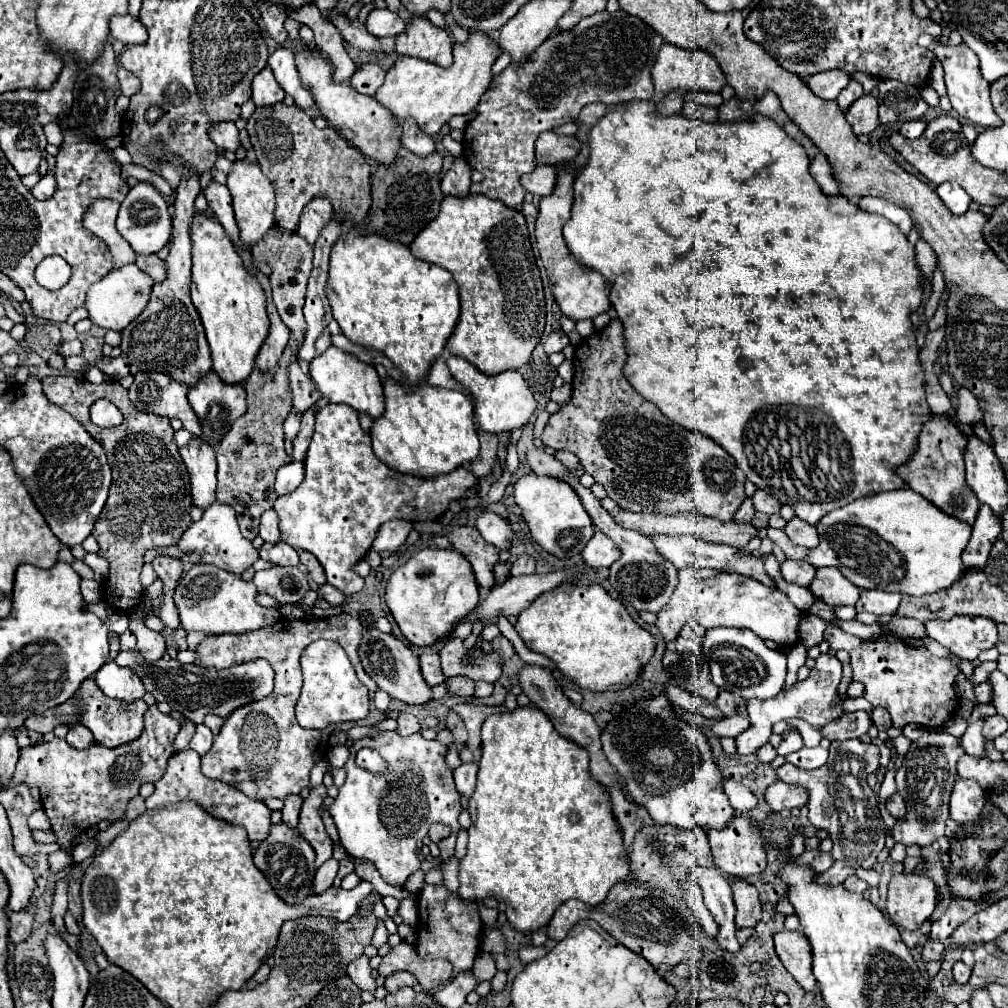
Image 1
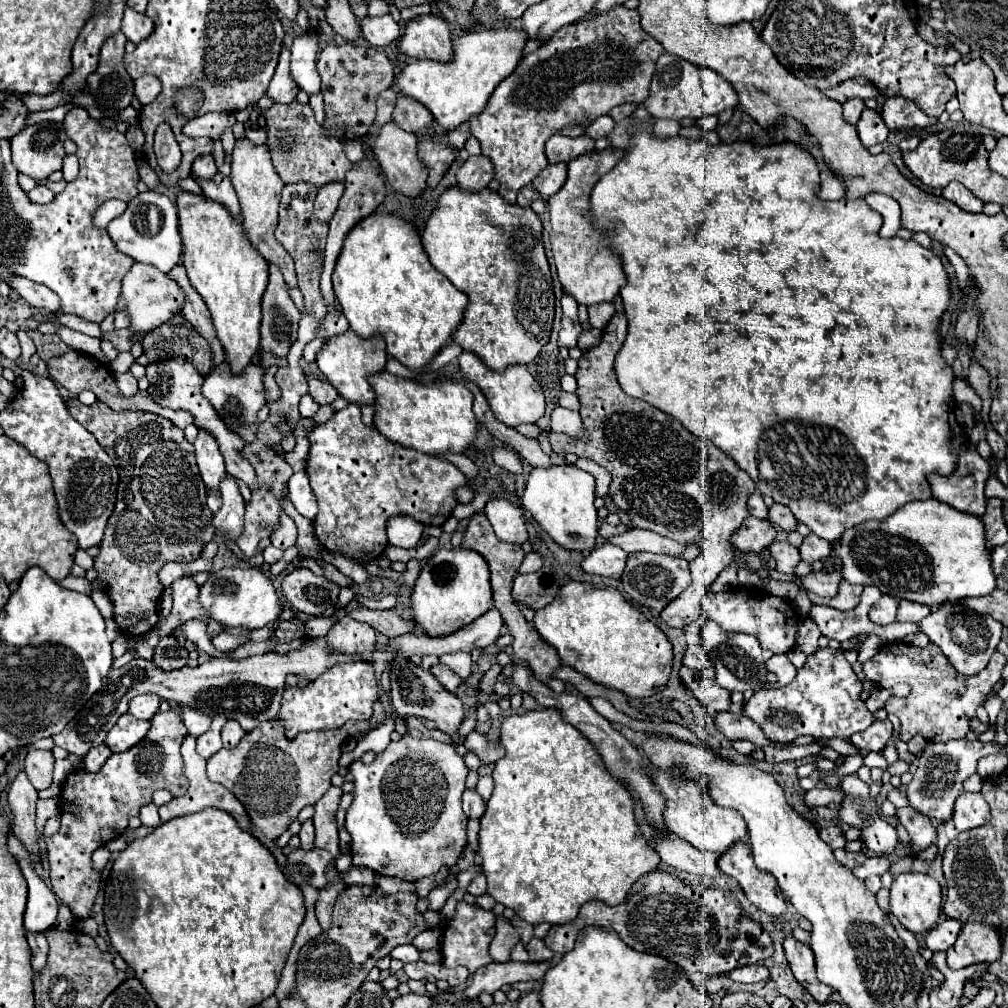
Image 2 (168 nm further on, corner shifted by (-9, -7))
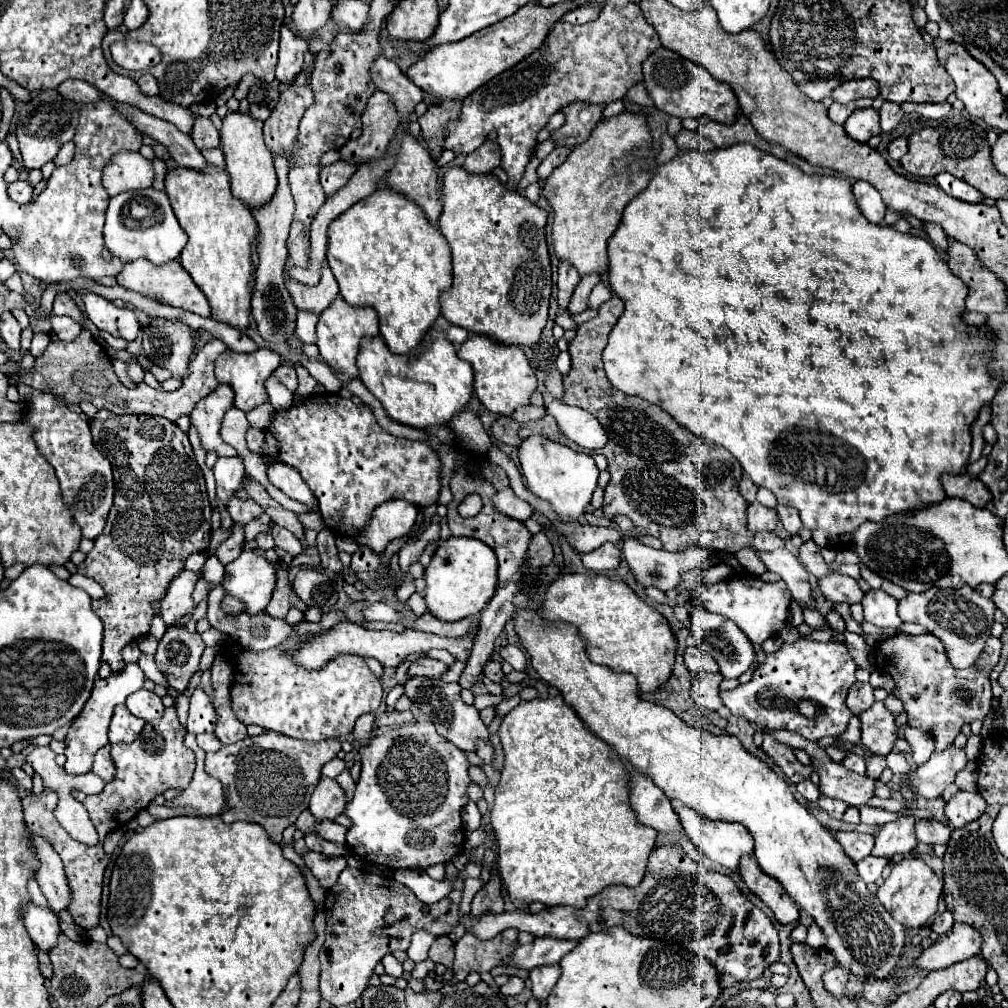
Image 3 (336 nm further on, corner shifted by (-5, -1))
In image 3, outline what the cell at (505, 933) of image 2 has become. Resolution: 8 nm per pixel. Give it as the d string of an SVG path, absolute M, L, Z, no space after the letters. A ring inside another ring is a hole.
M497 868L493 870L493 876L491 876L491 882L481 888L473 902L471 902L471 912L473 914L485 914L485 912L503 912L503 898L501 898L501 878L497 874Z

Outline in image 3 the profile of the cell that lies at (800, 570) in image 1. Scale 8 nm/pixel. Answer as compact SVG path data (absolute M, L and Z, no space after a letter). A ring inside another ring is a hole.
M829 572L825 578L819 580L819 588L823 592L823 596L833 602L833 604L855 604L863 600L863 592L857 584L855 578L839 574L839 572Z

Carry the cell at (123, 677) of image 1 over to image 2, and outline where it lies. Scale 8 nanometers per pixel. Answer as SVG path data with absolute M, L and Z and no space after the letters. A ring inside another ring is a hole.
M153 694L135 696L135 698L129 702L129 712L131 712L135 718L151 720L153 714L159 710L159 702L161 702L161 698L159 698L159 696L153 696Z

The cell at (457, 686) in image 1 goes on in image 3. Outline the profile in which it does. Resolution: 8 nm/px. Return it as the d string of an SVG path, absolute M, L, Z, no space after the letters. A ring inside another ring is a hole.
M487 662L485 664L485 676L491 678L493 682L501 682L503 680L503 670L501 670L501 662Z

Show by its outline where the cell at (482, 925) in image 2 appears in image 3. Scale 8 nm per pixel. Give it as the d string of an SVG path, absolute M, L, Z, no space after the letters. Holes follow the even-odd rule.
M505 930L497 934L493 940L479 940L473 934L465 934L455 944L455 962L453 962L453 979L447 981L436 981L434 978L423 979L425 988L429 992L441 989L446 984L455 984L465 981L469 972L489 972L493 966L503 964L513 956L513 950L517 948L517 930Z

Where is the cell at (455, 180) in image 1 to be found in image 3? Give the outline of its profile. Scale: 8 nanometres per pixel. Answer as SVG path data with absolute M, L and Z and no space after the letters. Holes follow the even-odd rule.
M483 142L475 152L465 156L463 168L471 174L489 174L493 168L501 164L501 150L497 150L497 142Z

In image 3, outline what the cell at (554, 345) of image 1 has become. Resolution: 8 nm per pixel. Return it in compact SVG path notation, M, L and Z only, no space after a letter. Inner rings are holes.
M569 262L559 264L559 282L557 282L557 286L559 286L559 308L567 310L569 298L571 298L579 280L581 280L581 276L577 274L575 266L569 266Z

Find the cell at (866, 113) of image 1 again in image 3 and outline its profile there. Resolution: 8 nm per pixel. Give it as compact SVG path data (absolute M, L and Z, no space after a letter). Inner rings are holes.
M875 108L855 110L845 122L845 132L849 138L853 138L857 142L867 142L871 136L881 134L879 112Z

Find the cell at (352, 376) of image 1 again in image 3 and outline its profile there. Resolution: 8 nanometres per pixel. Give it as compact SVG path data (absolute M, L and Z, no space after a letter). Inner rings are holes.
M337 296L319 316L317 322L317 336L319 336L319 352L321 358L335 370L345 376L357 378L357 366L355 358L359 352L359 344L363 336L377 336L379 334L379 322L377 314L373 308L359 308L359 306L349 306L343 302L341 296Z

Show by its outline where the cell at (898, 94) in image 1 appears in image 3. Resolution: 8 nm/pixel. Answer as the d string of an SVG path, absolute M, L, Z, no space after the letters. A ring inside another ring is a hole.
M883 102L879 114L881 114L881 130L883 132L891 132L901 122L901 118L905 116L901 106L893 104L893 102Z

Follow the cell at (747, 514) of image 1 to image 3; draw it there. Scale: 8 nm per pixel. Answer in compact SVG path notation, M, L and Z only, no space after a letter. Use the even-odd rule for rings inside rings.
M743 476L743 478L741 478L741 482L739 482L739 490L741 490L741 496L743 496L747 502L753 502L753 500L755 500L757 486L751 482L749 476Z

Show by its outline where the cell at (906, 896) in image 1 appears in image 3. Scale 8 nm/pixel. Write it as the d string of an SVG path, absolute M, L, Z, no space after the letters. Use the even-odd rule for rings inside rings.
M907 856L901 862L893 864L889 878L879 886L877 898L891 912L891 916L909 930L919 930L931 922L937 912L939 896L943 890L943 880L923 862L923 858Z

